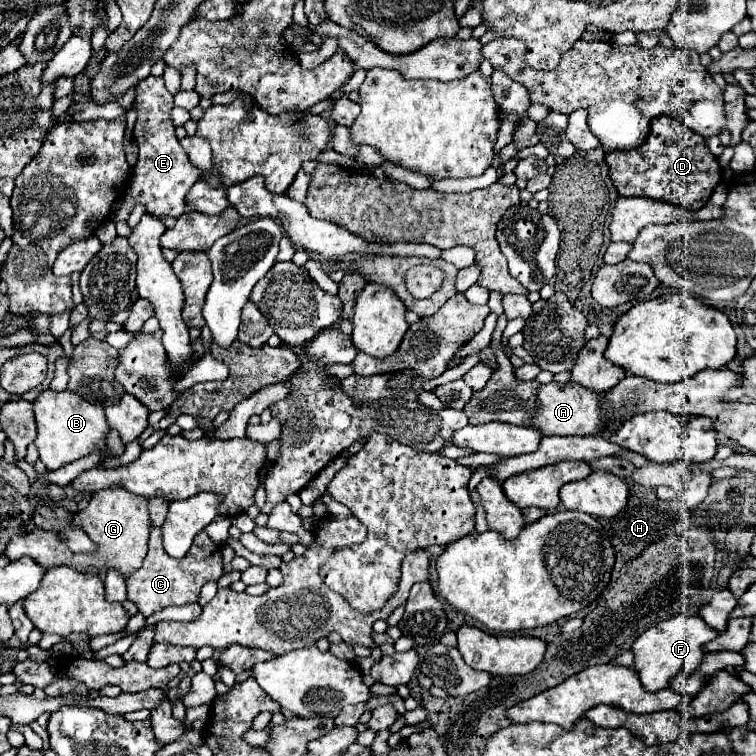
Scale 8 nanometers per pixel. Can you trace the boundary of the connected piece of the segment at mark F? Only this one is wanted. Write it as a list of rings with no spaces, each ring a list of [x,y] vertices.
[[[679,614],[675,618],[669,618],[665,622],[659,622],[657,626],[651,626],[645,630],[633,644],[631,652],[635,656],[635,672],[639,674],[641,686],[647,692],[657,692],[669,686],[669,682],[681,672],[695,672],[697,666],[703,660],[703,646],[713,640],[717,632],[707,626],[699,616],[693,614]]]

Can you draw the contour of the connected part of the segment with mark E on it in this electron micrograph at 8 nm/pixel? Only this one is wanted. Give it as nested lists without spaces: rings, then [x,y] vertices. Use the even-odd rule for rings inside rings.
[[[147,76],[135,86],[135,110],[137,110],[137,124],[135,124],[135,140],[139,144],[139,162],[133,168],[133,176],[127,188],[127,194],[135,200],[145,204],[145,212],[151,216],[181,216],[189,208],[185,206],[185,196],[189,188],[201,178],[201,170],[193,168],[187,158],[187,152],[179,144],[175,136],[175,126],[169,118],[173,108],[173,94],[165,88],[161,78]]]

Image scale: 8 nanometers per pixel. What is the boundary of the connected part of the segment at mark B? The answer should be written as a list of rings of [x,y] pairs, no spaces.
[[[43,390],[33,400],[33,412],[35,412],[35,422],[37,422],[35,446],[39,450],[41,462],[49,470],[57,470],[69,464],[71,460],[79,460],[91,452],[105,450],[103,438],[105,438],[105,432],[109,432],[109,426],[105,422],[103,408],[85,402],[75,392]]]

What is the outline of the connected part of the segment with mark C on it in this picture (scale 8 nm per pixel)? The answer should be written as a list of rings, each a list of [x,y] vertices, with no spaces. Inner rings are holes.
[[[151,528],[149,552],[143,560],[143,566],[127,578],[127,594],[129,594],[129,600],[135,602],[139,612],[147,618],[147,616],[163,610],[165,606],[171,606],[171,604],[181,606],[181,604],[197,602],[203,584],[217,582],[221,576],[223,576],[221,544],[215,544],[207,536],[205,530],[197,534],[197,538],[195,538],[191,550],[187,552],[187,556],[177,560],[177,558],[171,558],[163,550],[163,540],[161,540],[161,534],[159,534],[159,528]]]

